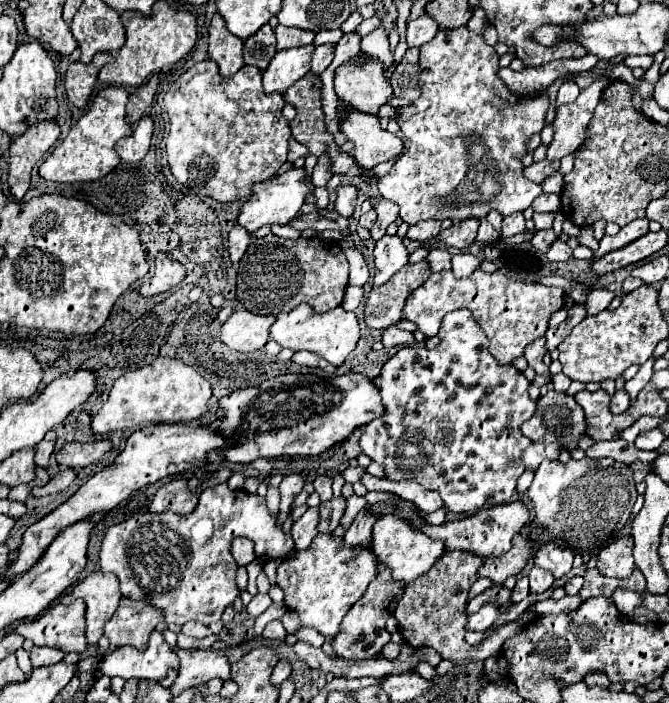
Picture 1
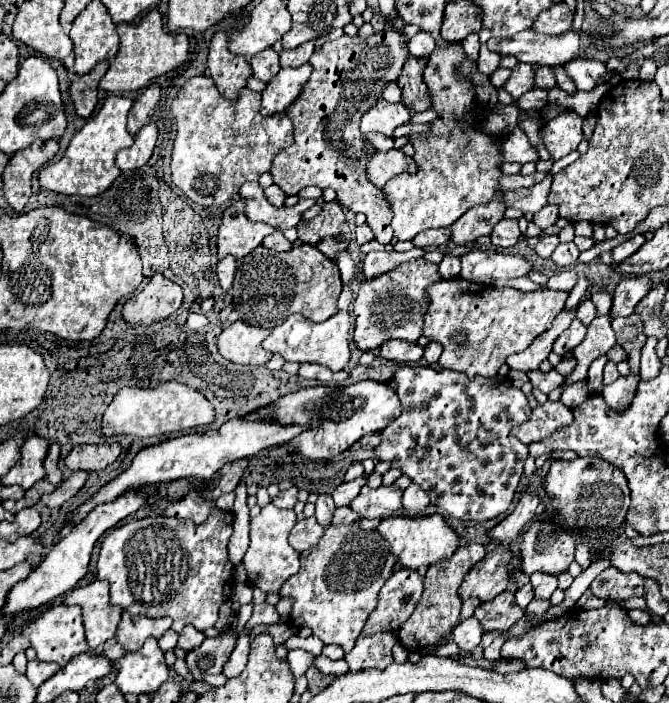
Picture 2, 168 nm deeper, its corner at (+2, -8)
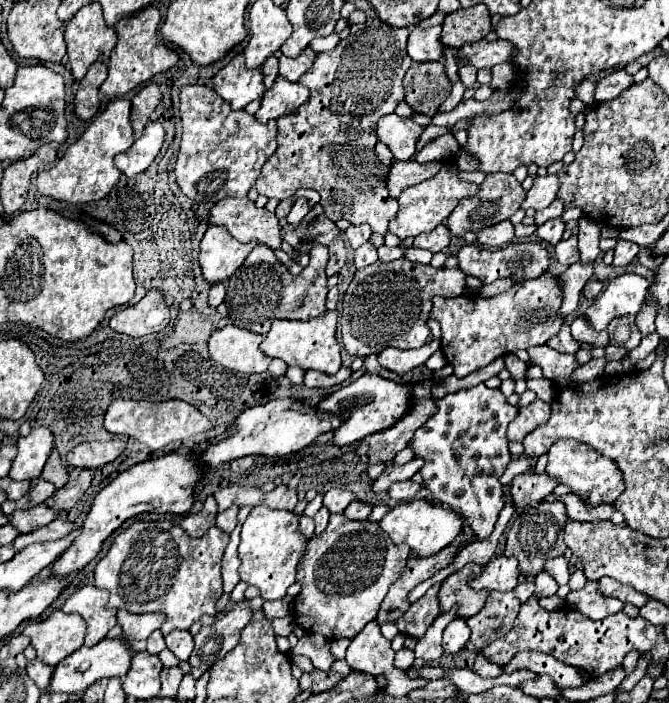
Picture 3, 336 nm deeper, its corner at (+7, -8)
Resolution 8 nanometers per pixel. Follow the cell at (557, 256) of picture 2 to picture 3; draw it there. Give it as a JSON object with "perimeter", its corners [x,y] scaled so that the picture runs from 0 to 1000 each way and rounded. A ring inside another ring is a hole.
{"perimeter":[[[854,334],[848,343],[836,343],[830,349],[830,366],[836,374],[842,377],[857,377],[865,371],[868,360],[865,360],[865,351],[862,351],[862,337]]]}

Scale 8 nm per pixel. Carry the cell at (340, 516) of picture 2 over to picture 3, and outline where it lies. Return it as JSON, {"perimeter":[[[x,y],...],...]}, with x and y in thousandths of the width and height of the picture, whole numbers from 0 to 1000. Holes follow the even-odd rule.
{"perimeter":[[[528,713],[516,727],[513,727],[513,733],[519,735],[519,738],[549,738],[552,735],[552,730],[555,730],[555,724],[558,724],[558,718],[552,718],[552,716],[543,716],[543,713]]]}

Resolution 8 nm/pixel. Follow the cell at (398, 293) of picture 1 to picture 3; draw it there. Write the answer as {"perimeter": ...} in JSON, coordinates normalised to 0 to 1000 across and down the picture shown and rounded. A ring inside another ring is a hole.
{"perimeter":[[[593,368],[584,374],[561,371],[558,377],[549,377],[543,383],[531,385],[531,394],[522,403],[522,411],[510,428],[510,485],[522,505],[528,508],[549,508],[564,505],[575,494],[593,494],[593,496],[623,496],[647,485],[644,468],[638,465],[638,454],[644,445],[644,425],[659,422],[686,422],[698,411],[695,405],[695,388],[689,383],[650,383],[644,377],[617,374],[611,368]]]}

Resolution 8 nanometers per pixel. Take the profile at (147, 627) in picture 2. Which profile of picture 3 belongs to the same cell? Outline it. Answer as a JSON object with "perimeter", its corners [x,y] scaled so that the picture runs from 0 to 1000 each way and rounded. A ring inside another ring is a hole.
{"perimeter":[[[187,866],[175,869],[175,883],[184,892],[184,906],[190,912],[214,912],[220,909],[232,895],[238,895],[247,883],[244,872],[214,872],[202,875]]]}

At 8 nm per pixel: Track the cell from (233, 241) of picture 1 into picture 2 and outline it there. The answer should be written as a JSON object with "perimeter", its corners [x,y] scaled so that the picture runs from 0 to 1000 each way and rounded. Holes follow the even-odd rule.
{"perimeter":[[[335,366],[326,371],[326,397],[329,397],[329,405],[335,414],[341,414],[341,408],[347,405],[350,385],[353,385],[353,368]]]}

